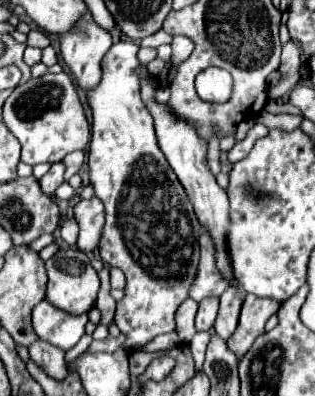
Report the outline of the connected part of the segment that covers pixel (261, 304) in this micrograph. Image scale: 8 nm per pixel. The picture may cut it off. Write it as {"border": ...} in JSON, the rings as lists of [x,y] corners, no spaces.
{"border":[[[247,294],[243,300],[241,316],[239,316],[239,326],[235,334],[227,340],[229,350],[237,356],[243,358],[243,354],[251,348],[257,336],[265,332],[265,322],[279,310],[279,302],[271,298],[259,298],[255,294]]]}

